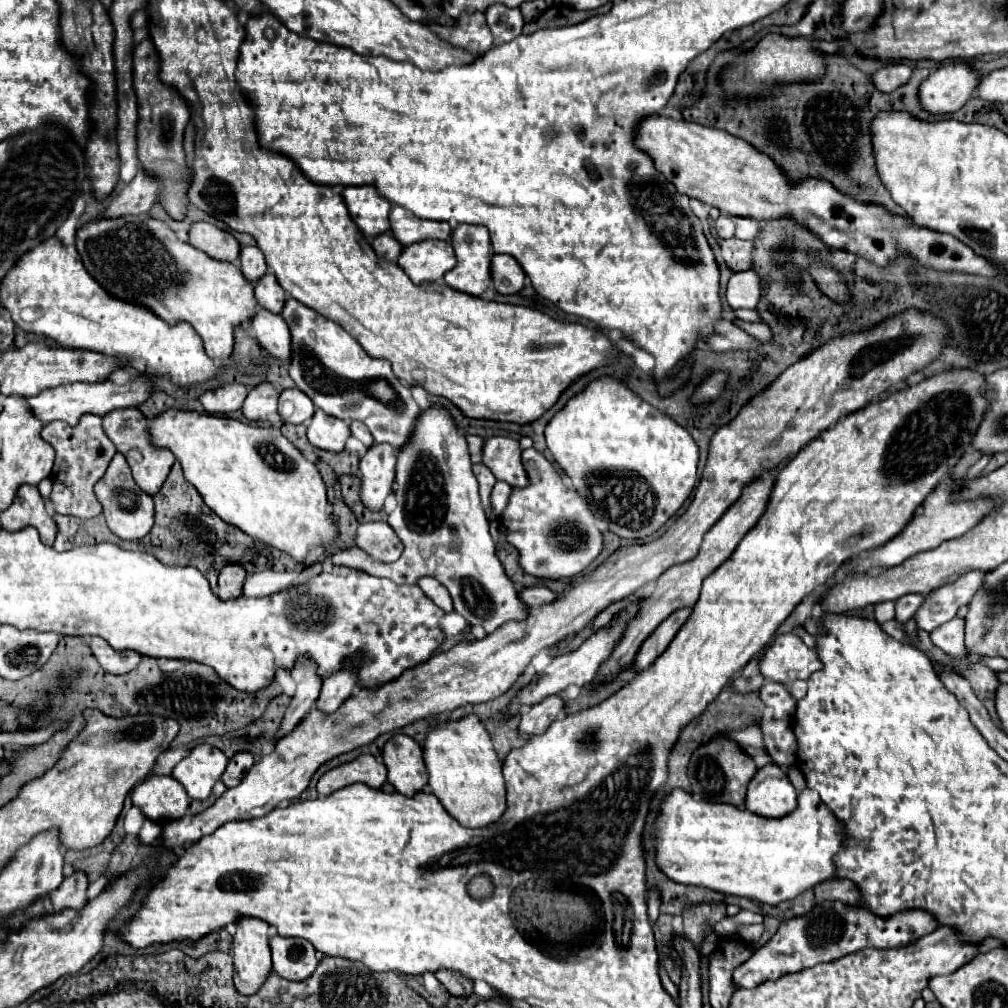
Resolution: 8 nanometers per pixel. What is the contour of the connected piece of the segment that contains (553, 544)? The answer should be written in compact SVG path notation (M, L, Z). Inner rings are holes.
M533 447L525 449L523 465L529 475L529 487L513 489L509 505L501 515L501 521L509 529L507 539L519 551L519 563L525 573L545 579L573 579L601 553L603 535L595 527L595 517L585 499L563 483L543 453Z

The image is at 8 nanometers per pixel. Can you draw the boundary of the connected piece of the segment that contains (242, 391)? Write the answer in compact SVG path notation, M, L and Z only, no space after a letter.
M241 383L221 385L217 389L205 391L199 401L207 413L233 413L239 411L247 397L247 387Z

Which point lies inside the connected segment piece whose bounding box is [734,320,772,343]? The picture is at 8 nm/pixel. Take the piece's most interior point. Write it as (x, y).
(761, 331)

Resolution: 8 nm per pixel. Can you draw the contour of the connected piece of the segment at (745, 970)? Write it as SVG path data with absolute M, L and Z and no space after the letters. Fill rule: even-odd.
M827 901L827 903L815 905L809 913L801 917L785 921L767 945L753 951L753 955L735 969L733 979L737 987L751 989L767 979L777 979L779 975L785 975L785 973L795 973L795 971L813 967L817 963L827 963L843 955L855 953L859 949L869 949L869 947L899 949L921 939L923 935L933 933L937 927L939 923L935 923L935 917L929 911L915 909L915 911L895 913L889 919L883 919L859 907L851 907L839 901L833 901L833 903Z

